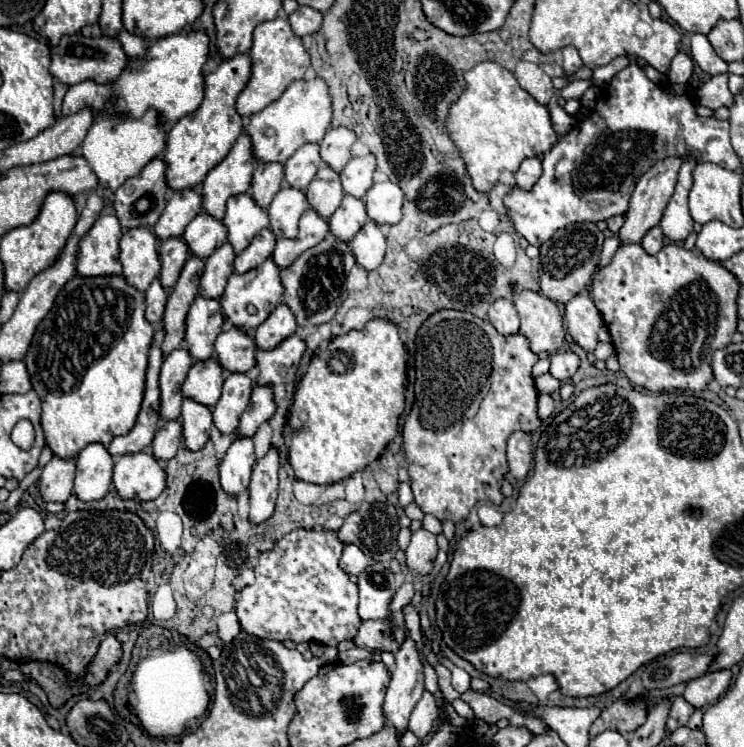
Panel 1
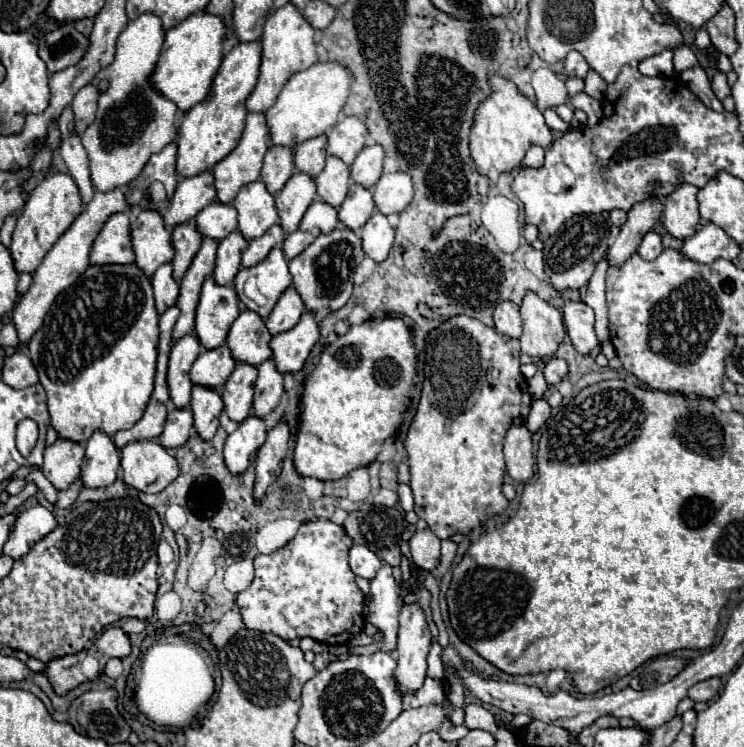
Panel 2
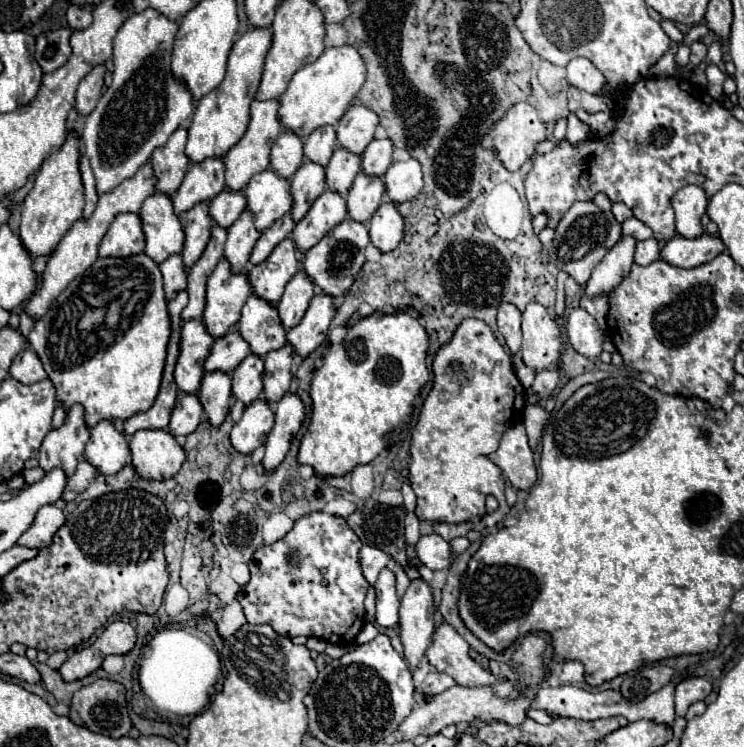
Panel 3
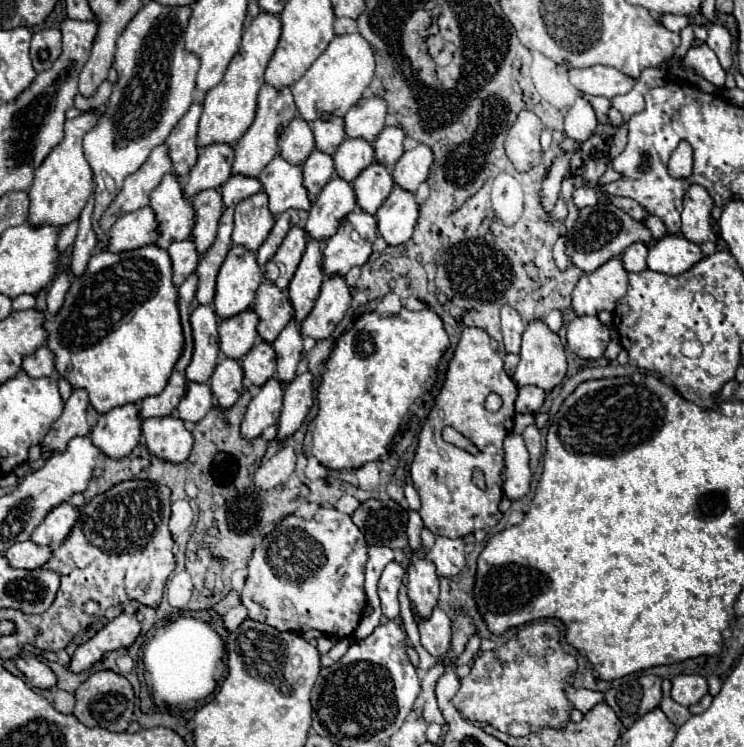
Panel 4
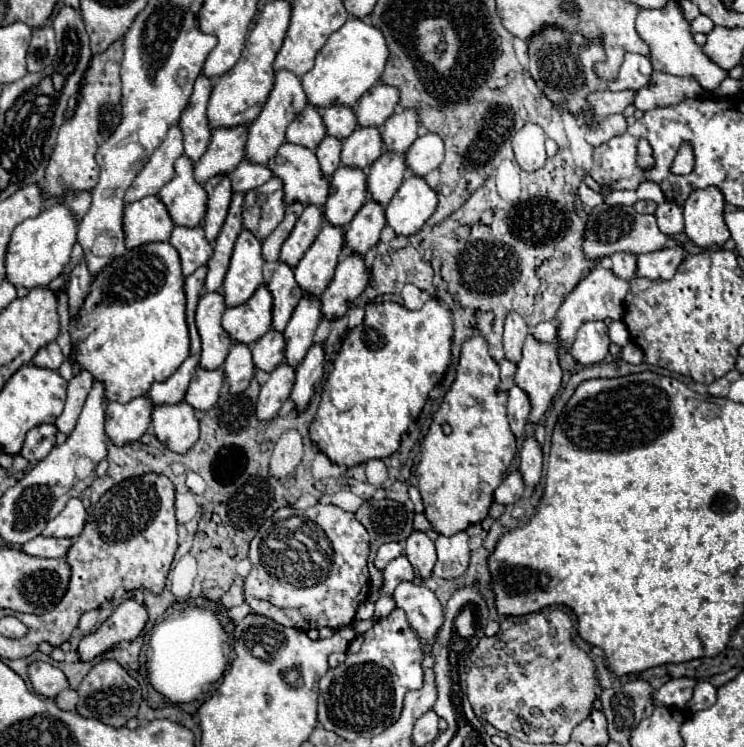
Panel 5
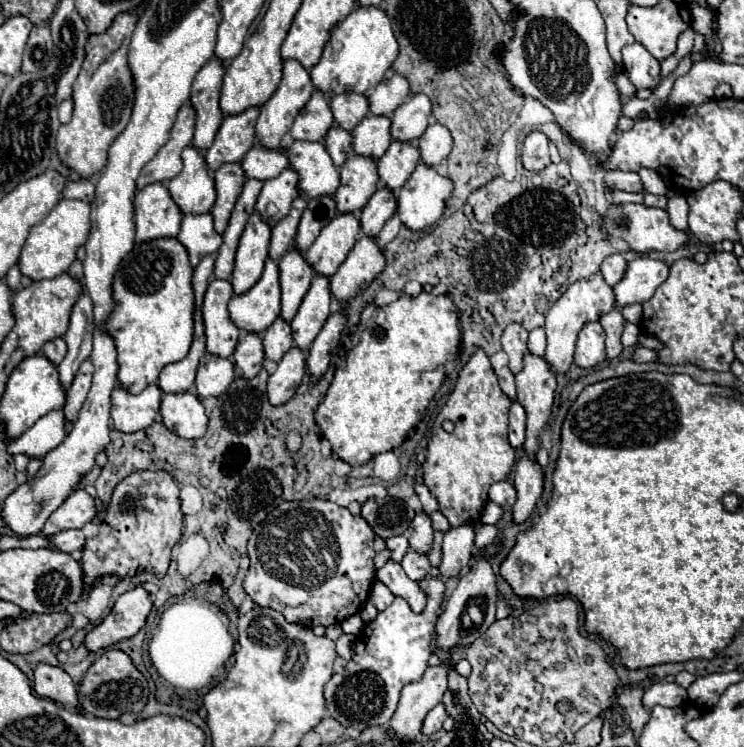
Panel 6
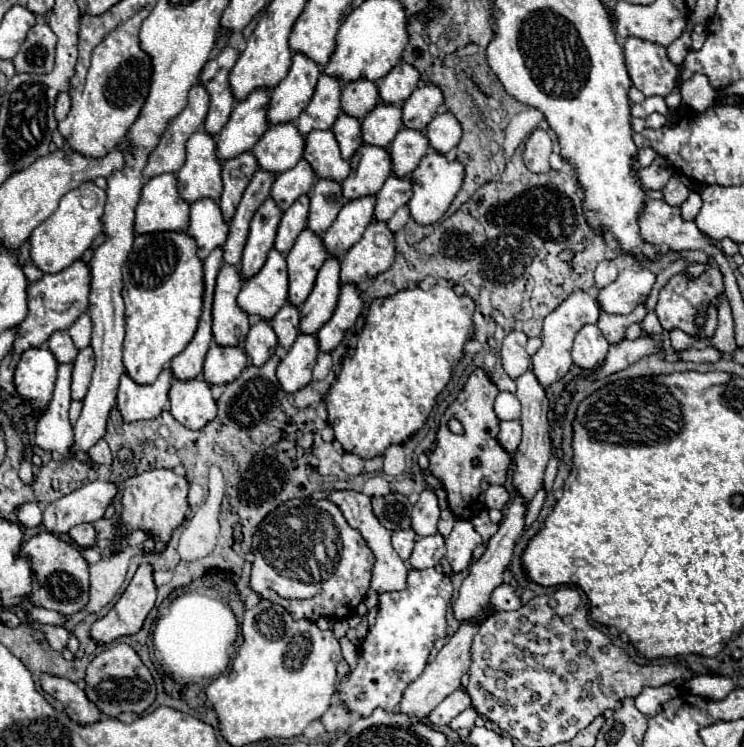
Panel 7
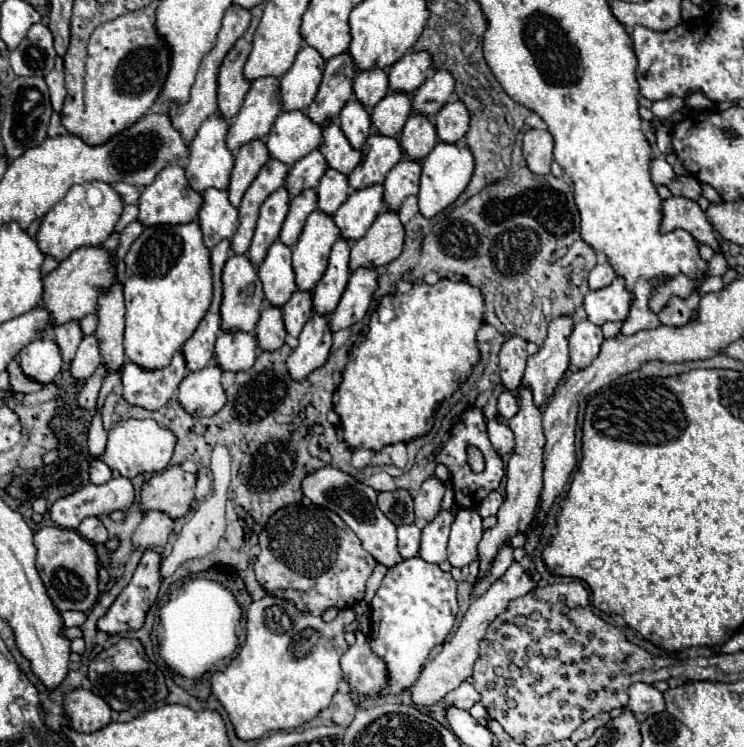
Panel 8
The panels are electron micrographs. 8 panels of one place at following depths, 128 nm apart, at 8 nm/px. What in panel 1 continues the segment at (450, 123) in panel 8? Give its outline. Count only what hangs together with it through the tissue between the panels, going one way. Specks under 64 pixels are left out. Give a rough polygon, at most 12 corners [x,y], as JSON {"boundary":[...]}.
{"boundary":[[378,182],[364,196],[368,218],[398,224],[404,192]]}

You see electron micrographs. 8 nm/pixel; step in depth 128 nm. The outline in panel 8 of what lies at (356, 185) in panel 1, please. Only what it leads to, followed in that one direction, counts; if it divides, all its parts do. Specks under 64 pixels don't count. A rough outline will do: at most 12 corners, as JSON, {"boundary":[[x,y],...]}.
{"boundary":[[436,70],[412,96],[416,114],[434,116],[456,80]]}

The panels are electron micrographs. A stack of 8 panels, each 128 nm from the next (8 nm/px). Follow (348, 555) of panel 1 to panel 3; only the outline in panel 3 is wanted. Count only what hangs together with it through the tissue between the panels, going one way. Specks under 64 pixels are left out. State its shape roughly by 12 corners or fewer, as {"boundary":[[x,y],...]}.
{"boundary":[[362,546],[360,564],[370,586],[388,564],[388,554]]}

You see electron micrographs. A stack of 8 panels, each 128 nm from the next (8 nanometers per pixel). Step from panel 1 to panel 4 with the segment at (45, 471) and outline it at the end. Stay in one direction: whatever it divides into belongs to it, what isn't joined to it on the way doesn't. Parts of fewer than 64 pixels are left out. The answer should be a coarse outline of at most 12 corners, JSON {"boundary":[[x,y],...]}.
{"boundary":[[72,390],[42,440],[42,456],[88,434],[88,392]]}

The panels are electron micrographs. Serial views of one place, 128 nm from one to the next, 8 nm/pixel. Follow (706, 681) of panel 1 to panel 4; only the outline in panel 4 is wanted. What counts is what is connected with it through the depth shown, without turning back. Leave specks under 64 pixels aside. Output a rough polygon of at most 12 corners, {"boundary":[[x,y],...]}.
{"boundary":[[702,676],[672,678],[670,696],[682,706],[696,704],[708,684]]}

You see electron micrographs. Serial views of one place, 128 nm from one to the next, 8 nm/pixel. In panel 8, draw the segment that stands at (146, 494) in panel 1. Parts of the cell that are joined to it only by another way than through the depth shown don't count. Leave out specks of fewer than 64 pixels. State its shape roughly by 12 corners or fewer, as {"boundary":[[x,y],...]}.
{"boundary":[[218,364],[188,372],[178,400],[192,416],[226,404]]}

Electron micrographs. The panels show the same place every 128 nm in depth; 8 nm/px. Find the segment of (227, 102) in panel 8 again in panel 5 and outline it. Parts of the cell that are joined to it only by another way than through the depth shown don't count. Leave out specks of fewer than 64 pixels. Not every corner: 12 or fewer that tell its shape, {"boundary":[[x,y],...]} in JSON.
{"boundary":[[200,74],[182,110],[184,154],[206,152],[212,128],[206,116],[212,80]]}

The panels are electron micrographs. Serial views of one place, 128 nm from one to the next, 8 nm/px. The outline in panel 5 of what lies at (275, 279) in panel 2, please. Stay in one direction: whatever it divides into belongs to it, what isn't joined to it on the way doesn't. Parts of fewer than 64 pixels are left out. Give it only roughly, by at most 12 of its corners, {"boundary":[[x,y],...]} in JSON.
{"boundary":[[306,206],[282,246],[280,262],[296,266],[324,224],[320,206]]}

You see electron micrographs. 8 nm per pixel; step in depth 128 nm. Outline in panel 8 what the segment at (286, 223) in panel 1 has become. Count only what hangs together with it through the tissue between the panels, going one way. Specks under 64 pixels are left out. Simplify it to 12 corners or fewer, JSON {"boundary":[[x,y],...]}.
{"boundary":[[356,98],[338,120],[354,148],[372,132],[370,112]]}

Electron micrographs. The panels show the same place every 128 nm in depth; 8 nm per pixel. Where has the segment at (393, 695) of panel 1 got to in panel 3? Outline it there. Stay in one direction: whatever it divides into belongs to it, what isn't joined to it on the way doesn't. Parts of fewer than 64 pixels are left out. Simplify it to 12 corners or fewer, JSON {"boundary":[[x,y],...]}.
{"boundary":[[410,580],[400,600],[400,638],[418,666],[434,632],[434,594]]}

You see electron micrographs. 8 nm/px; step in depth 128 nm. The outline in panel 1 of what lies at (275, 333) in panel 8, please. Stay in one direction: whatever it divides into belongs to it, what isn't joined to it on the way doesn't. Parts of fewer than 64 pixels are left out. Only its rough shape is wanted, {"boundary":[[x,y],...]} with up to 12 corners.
{"boundary":[[184,398],[186,448],[202,450],[214,426],[212,408]]}

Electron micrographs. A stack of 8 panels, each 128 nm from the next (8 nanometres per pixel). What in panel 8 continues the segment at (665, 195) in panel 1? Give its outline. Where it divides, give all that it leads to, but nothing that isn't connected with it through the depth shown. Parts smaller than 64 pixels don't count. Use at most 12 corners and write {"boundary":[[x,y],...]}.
{"boundary":[[574,316],[550,322],[548,338],[528,358],[522,386],[534,404],[552,398],[568,368]]}

